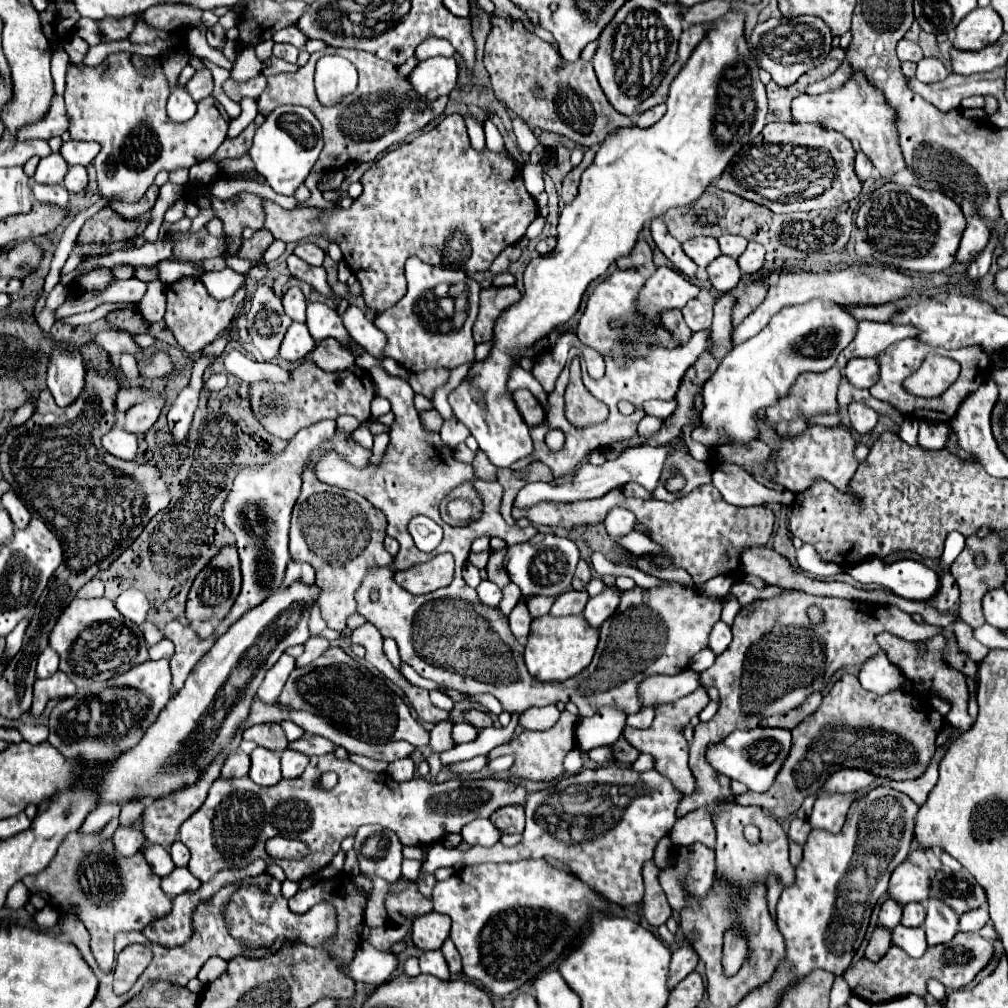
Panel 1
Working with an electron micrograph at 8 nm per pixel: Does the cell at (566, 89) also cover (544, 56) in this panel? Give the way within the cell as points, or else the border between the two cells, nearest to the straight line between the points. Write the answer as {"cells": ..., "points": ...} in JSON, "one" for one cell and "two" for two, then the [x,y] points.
{"cells":"one","points":[[550,73]]}

